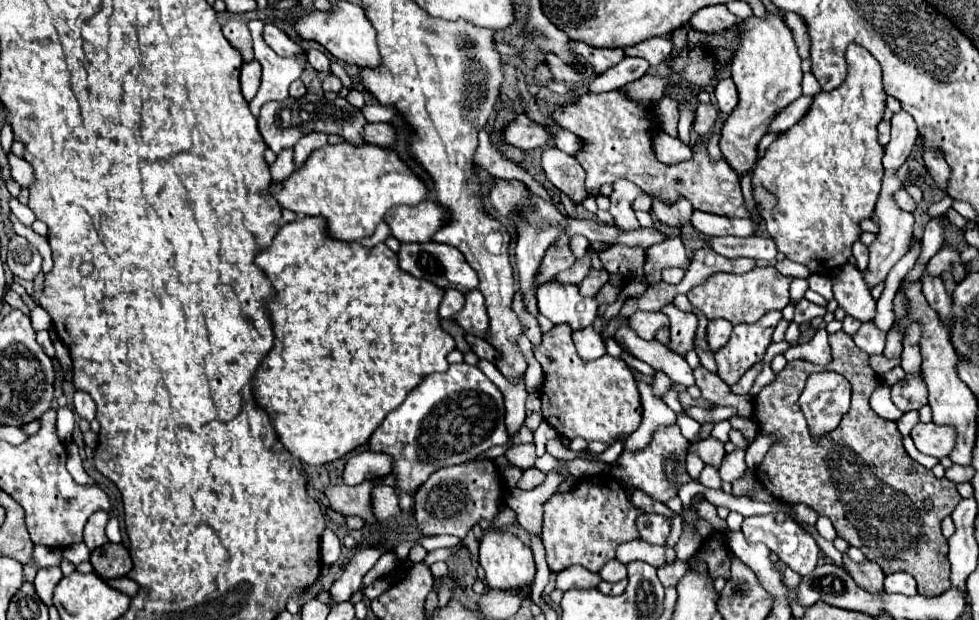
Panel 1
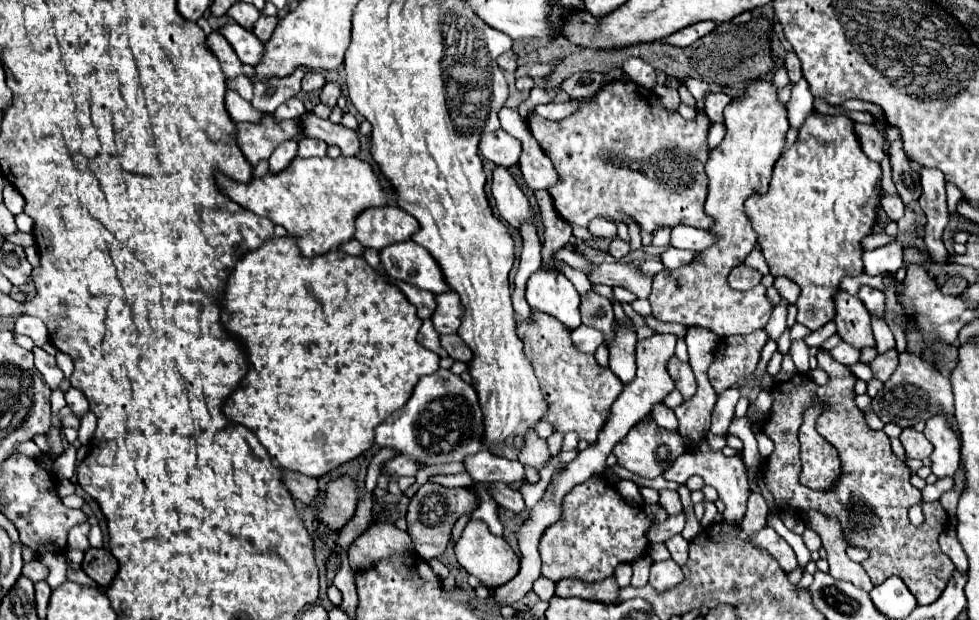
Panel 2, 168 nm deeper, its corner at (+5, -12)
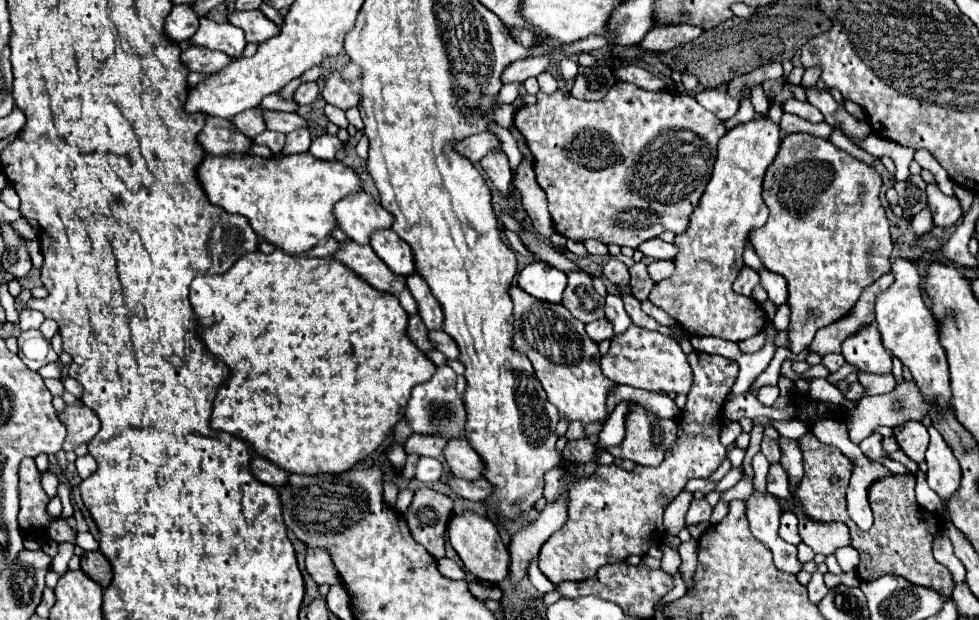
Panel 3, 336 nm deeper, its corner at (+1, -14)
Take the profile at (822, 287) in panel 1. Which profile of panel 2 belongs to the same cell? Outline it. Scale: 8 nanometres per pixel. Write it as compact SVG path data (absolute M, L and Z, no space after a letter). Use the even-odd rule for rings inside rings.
M778 276L774 286L780 290L780 296L786 298L790 304L796 304L796 300L800 298L800 286L796 282L784 278L784 276Z

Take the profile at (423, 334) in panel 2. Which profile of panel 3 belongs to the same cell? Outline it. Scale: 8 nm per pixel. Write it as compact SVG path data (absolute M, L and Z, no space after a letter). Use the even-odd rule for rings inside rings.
M410 314L408 316L408 328L406 328L406 334L408 334L408 338L422 350L422 352L428 352L428 350L432 350L432 344L430 344L430 340L426 340L426 326L422 324L422 320L420 320L420 316L418 314Z

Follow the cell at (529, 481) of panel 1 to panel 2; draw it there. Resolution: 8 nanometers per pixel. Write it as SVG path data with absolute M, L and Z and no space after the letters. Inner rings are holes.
M500 482L490 484L490 494L492 494L492 498L494 498L502 508L508 508L508 510L512 510L512 512L520 512L520 510L524 508L524 498L522 498L522 494L520 494L518 490L508 488L506 484L500 484Z

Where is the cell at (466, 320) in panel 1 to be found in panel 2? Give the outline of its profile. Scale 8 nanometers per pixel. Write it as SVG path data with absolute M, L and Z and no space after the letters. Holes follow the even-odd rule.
M446 292L438 294L436 298L438 298L438 310L432 316L434 328L438 330L438 334L456 334L464 316L460 296L456 292Z

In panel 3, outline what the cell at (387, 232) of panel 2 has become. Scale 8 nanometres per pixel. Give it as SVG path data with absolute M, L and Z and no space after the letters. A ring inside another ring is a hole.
M354 192L334 206L338 228L356 244L368 244L370 232L390 228L392 216L370 194Z

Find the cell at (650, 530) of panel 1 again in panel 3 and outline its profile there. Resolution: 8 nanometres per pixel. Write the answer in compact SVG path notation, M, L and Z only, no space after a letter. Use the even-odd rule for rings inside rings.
M704 496L702 500L692 500L690 510L688 510L688 514L686 514L686 524L692 526L692 524L700 524L700 522L710 520L712 510L714 510L714 508L708 504L706 496Z

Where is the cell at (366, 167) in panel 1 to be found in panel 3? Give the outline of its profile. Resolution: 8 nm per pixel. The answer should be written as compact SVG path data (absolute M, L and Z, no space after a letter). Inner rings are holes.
M310 152L302 154L278 154L270 158L242 154L242 156L206 156L202 158L196 178L206 192L208 200L220 208L224 208L228 214L240 214L244 216L252 230L258 234L258 238L274 244L276 248L284 250L286 254L304 254L318 242L326 240L330 236L330 230L336 228L336 220L332 214L332 208L338 200L344 196L362 190L360 178L354 170L344 166L338 160L326 162L310 156Z

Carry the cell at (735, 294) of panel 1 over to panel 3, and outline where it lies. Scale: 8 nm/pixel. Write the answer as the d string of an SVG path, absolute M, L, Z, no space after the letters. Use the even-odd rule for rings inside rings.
M764 116L728 130L718 142L718 158L712 178L698 208L690 214L686 232L676 234L678 254L672 258L676 270L670 278L654 284L648 300L670 314L690 336L714 336L742 342L764 330L766 314L752 298L732 290L732 282L742 270L742 252L748 234L768 220L762 200L762 176L774 160L780 144L780 128Z

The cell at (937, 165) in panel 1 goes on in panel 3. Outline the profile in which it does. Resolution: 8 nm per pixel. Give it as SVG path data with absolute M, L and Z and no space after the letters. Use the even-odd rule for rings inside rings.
M928 184L926 192L928 192L928 206L932 210L936 226L954 226L962 218L960 204L954 196L942 194L936 184Z

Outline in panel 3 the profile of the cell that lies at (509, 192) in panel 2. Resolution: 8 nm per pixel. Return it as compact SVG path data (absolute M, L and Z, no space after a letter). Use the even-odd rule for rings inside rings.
M496 150L496 152L488 152L482 160L480 160L480 166L484 168L484 172L488 174L488 178L494 182L494 186L500 190L500 192L508 192L508 186L510 186L510 178L512 178L512 172L510 172L510 166L508 166L508 158L504 152Z

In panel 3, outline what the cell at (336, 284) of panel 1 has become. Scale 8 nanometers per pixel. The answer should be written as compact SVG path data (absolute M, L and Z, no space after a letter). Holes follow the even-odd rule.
M258 250L248 252L228 272L220 276L196 276L190 284L190 302L198 322L198 340L202 340L202 344L206 346L206 350L212 352L212 356L218 356L218 360L222 360L230 368L230 376L218 388L210 428L216 432L228 432L234 438L248 442L256 454L274 462L278 468L290 474L338 474L350 470L356 462L370 456L386 440L394 426L404 418L412 388L420 382L430 380L436 368L406 336L408 314L398 304L398 298L388 292L378 292L370 288L370 284L354 276L354 272L350 272L344 264L330 258L294 258L278 250L274 250L272 254L262 254Z

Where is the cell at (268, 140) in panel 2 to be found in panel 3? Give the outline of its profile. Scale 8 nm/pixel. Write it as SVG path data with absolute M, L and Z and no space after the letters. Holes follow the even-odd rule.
M208 116L202 132L198 134L198 144L206 154L248 154L252 140L246 138L230 120Z

